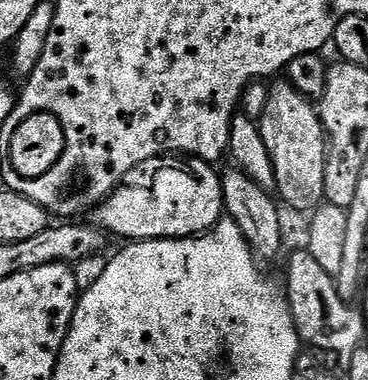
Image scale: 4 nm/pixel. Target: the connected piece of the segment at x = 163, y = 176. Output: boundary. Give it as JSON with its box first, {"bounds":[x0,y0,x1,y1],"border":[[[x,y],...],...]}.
{"bounds":[89,157,224,243],"border":[[[153,157],[140,166],[140,173],[144,175],[140,185],[124,183],[118,186],[91,210],[89,222],[105,234],[134,239],[136,243],[174,240],[209,232],[224,217],[222,179],[213,169],[209,162],[198,158],[188,162],[180,157]]]}

